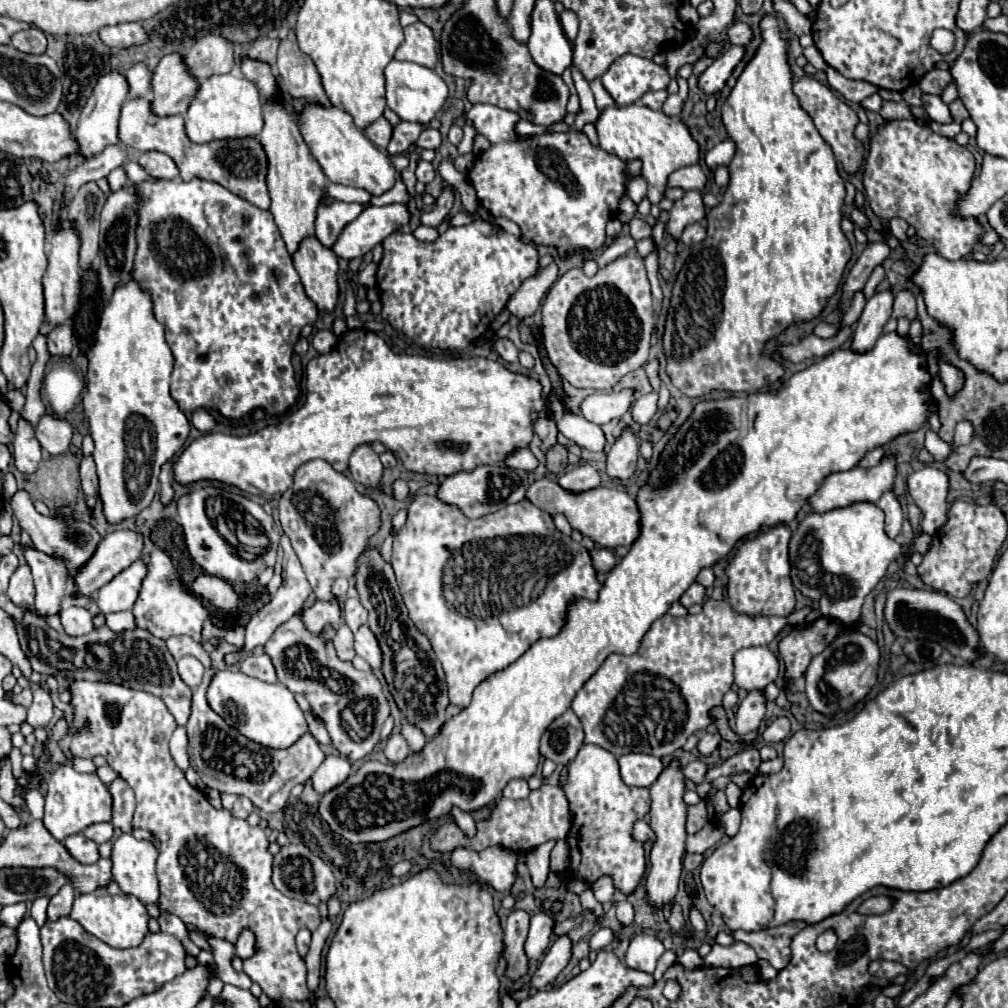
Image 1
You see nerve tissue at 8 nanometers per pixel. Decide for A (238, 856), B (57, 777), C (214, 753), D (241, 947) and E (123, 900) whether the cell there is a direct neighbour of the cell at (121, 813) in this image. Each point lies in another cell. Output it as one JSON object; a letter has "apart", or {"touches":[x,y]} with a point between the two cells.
{"A":{"touches":[134,797]},"B":{"touches":[111,803]},"C":"apart","D":"apart","E":"apart"}

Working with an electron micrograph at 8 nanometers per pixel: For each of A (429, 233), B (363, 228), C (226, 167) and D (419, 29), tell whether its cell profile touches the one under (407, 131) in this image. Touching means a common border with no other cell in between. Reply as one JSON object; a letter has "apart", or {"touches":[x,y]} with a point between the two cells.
{"A":"apart","B":"apart","C":"apart","D":"apart"}

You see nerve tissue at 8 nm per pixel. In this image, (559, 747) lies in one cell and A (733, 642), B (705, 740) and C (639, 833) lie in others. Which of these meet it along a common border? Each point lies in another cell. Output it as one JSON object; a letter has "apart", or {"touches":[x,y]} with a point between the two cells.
{"A":{"touches":[580,722]},"B":"apart","C":"apart"}

